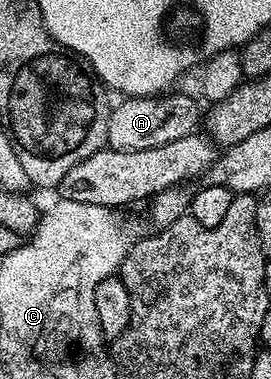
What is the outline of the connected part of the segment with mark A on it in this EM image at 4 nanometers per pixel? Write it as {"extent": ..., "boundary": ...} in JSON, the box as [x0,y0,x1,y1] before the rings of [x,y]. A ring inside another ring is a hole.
{"extent":[106,95,200,151],"boundary":[[[159,95],[156,97],[126,97],[119,105],[115,104],[110,111],[110,123],[106,136],[109,148],[123,149],[124,151],[140,151],[152,147],[164,147],[164,143],[172,143],[181,137],[195,132],[200,125],[198,105],[190,97],[170,97],[174,95]]]}

